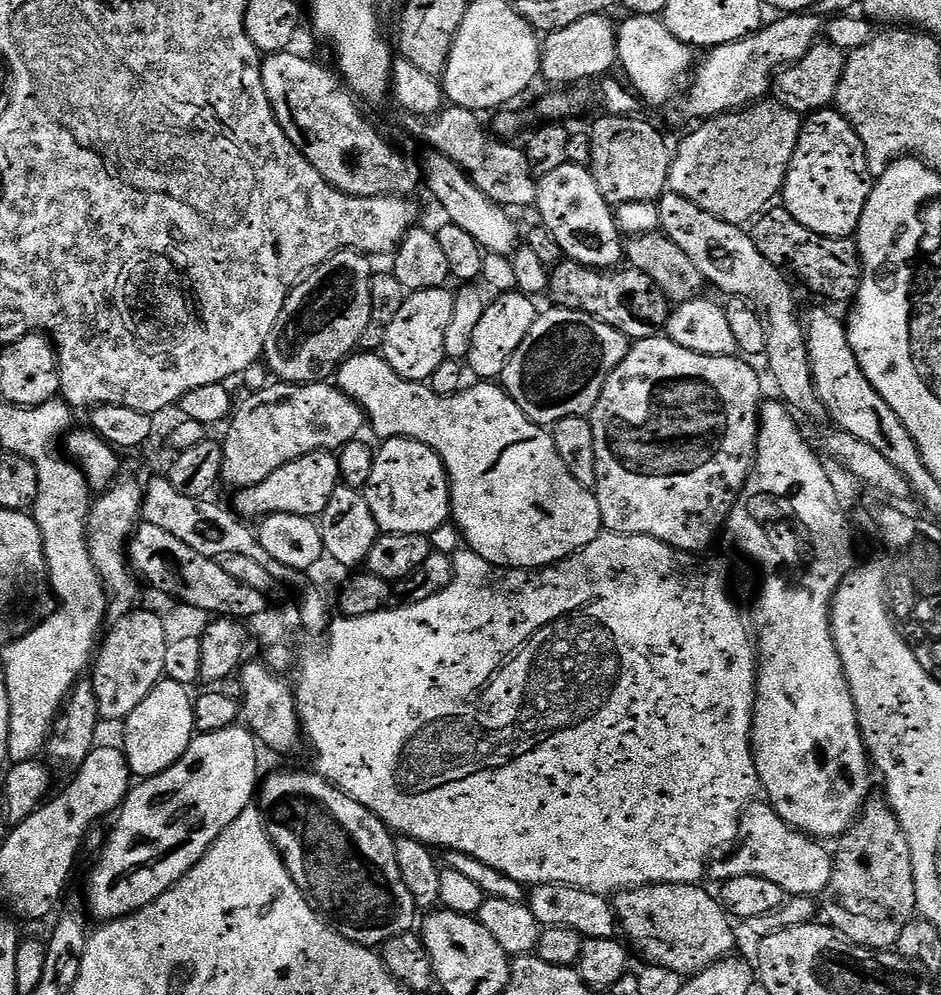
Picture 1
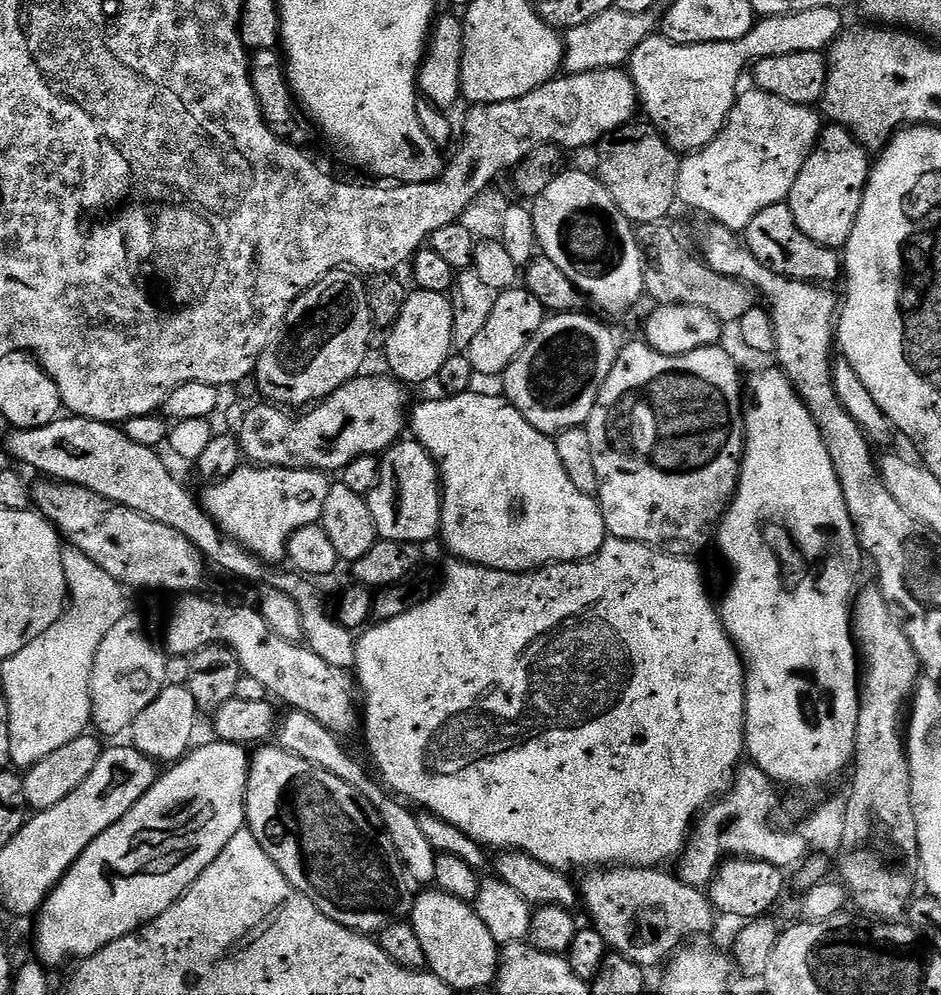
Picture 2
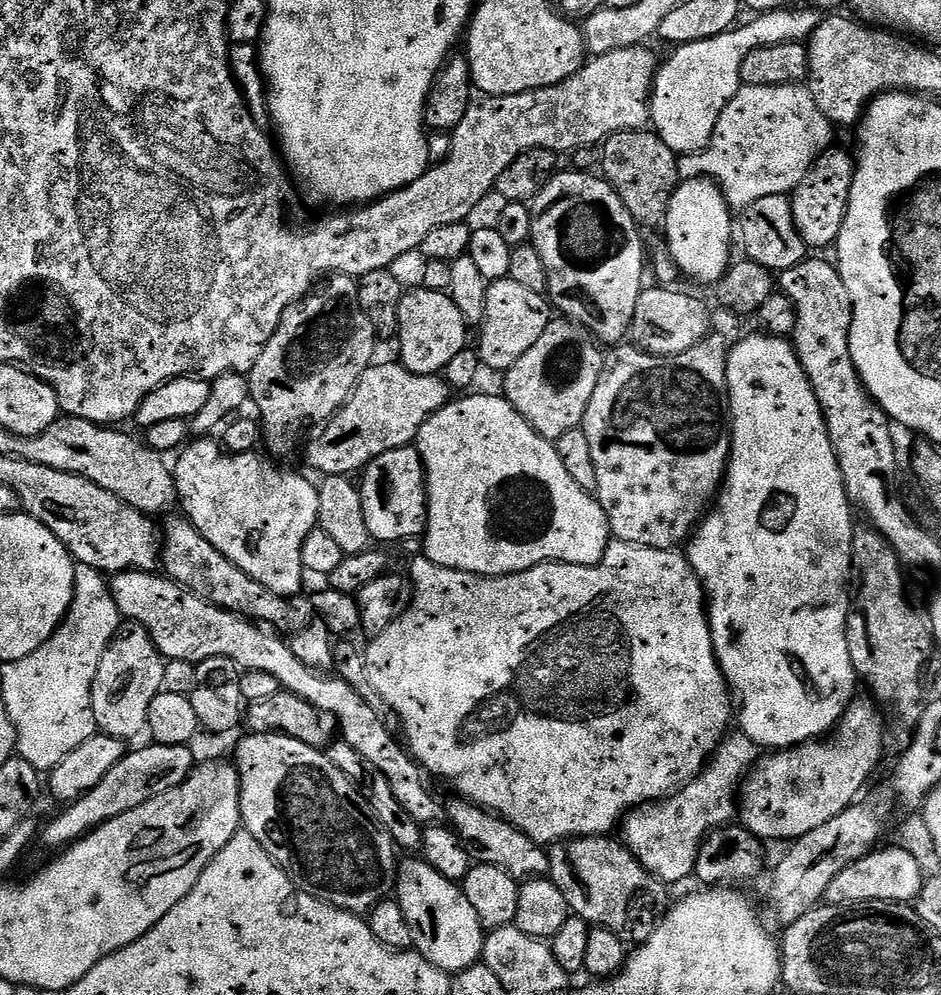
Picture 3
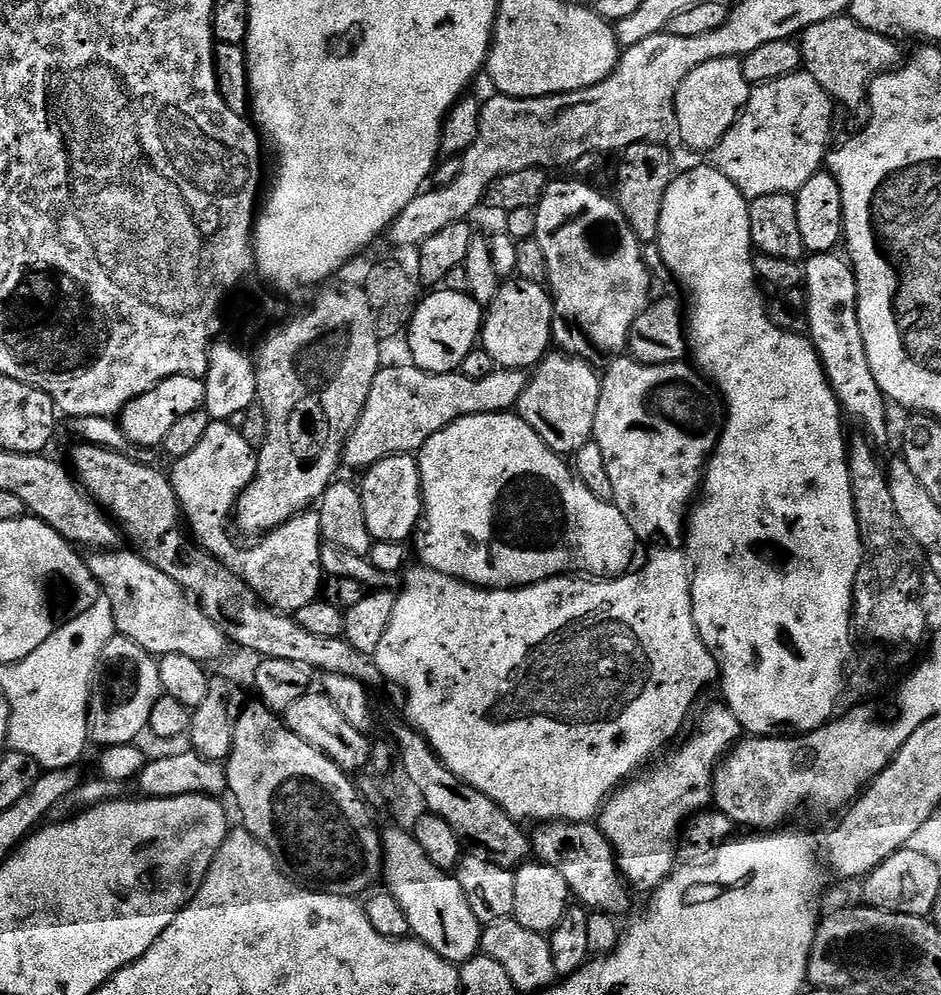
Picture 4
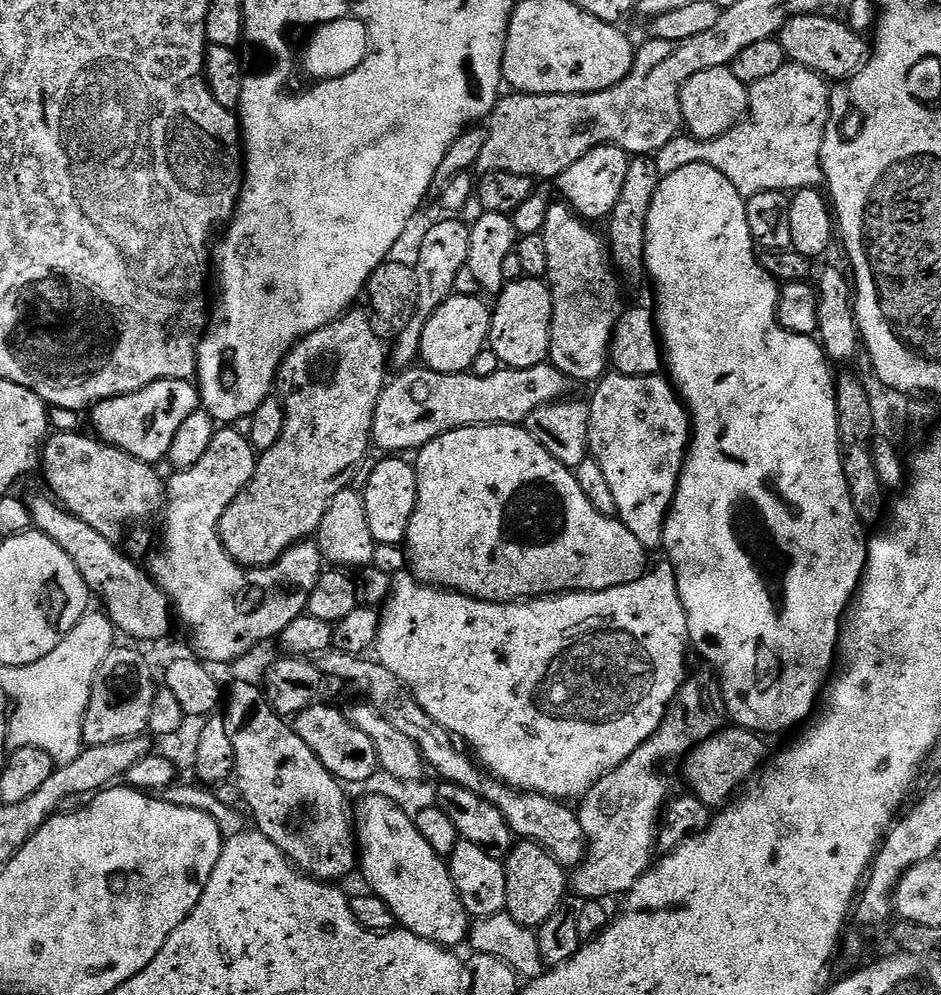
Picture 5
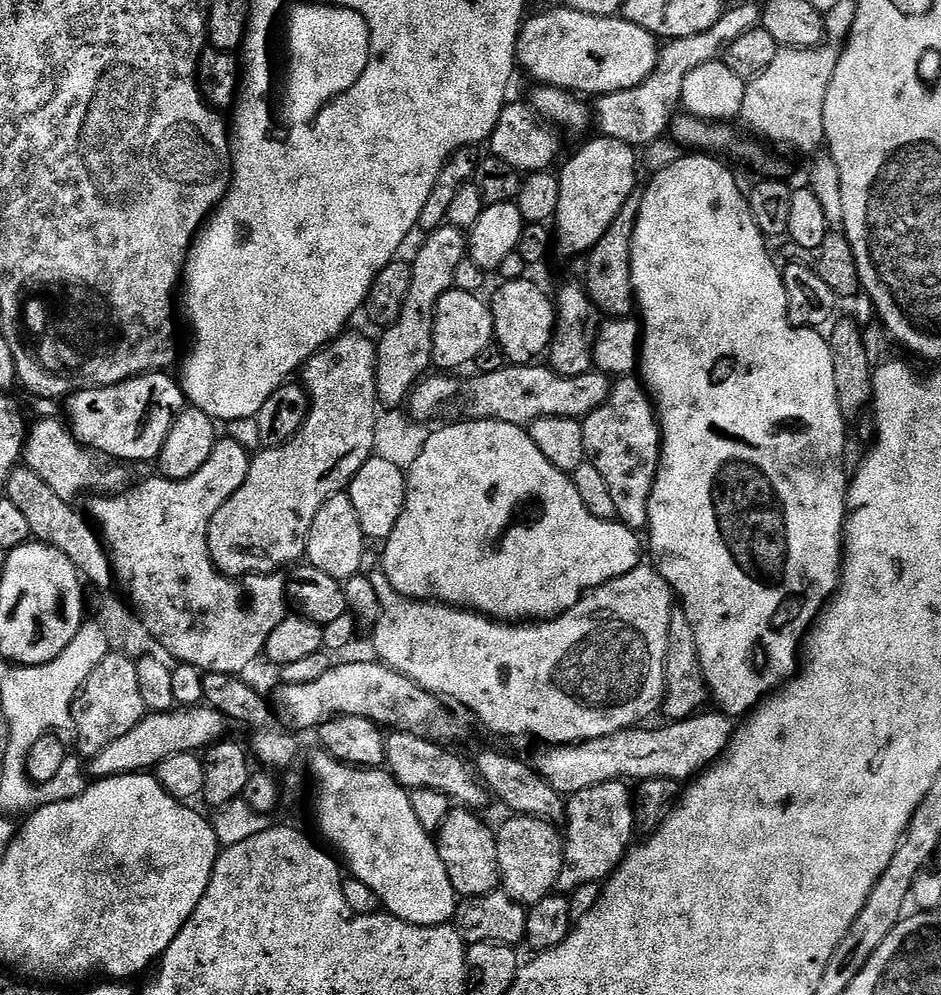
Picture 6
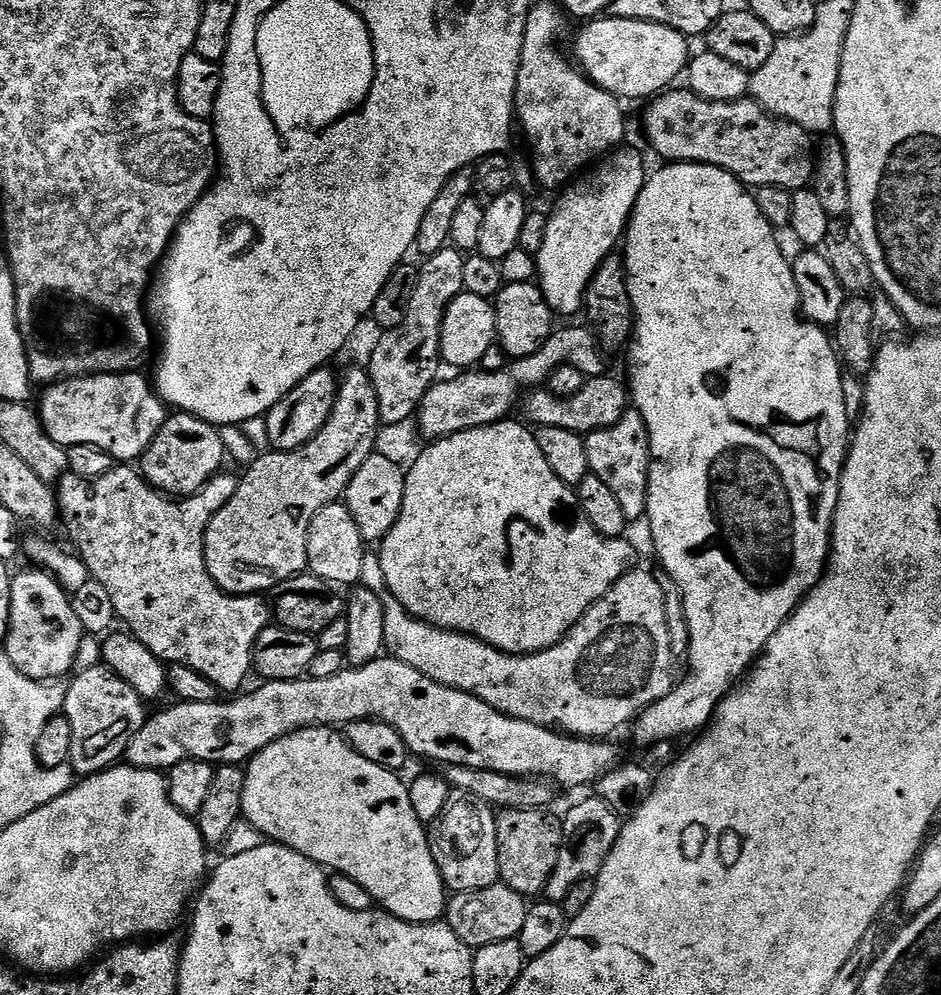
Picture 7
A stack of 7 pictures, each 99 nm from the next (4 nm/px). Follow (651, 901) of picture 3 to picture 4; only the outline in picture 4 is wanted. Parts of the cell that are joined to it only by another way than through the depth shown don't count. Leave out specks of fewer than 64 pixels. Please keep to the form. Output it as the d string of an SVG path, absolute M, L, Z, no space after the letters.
M550 820L539 825L540 828L530 836L530 848L539 863L550 866L566 878L566 886L573 897L576 896L583 907L594 912L608 912L619 917L628 908L629 885L619 868L616 855L599 827L592 822L575 820Z

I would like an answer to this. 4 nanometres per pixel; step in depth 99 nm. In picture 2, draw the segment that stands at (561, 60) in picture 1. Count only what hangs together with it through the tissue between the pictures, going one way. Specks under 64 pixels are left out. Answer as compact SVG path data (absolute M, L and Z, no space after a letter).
M609 10L598 14L582 26L567 29L563 67L575 74L627 65L634 50L638 50L638 46L642 46L642 42L646 42L646 38L657 31L658 20L654 17L655 15L647 12Z

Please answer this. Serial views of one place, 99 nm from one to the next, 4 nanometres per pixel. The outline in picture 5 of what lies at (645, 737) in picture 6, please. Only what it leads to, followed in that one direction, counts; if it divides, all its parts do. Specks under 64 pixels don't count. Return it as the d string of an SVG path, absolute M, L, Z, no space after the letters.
M727 726L721 732L716 732L713 736L708 736L692 752L692 761L688 764L684 776L688 779L691 795L699 798L703 804L707 804L709 809L720 810L729 803L728 800L736 792L736 787L743 780L748 780L756 772L756 767L764 760L764 744L759 735L755 732L749 732L748 729L739 726Z

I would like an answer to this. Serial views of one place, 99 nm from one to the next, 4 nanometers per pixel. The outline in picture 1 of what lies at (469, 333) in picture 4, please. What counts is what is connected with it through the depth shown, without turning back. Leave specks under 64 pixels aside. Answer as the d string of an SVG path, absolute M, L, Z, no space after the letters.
M442 287L405 295L402 310L398 310L390 330L386 330L383 358L402 378L428 382L446 359L446 332L455 304L455 295L448 291L447 287Z

